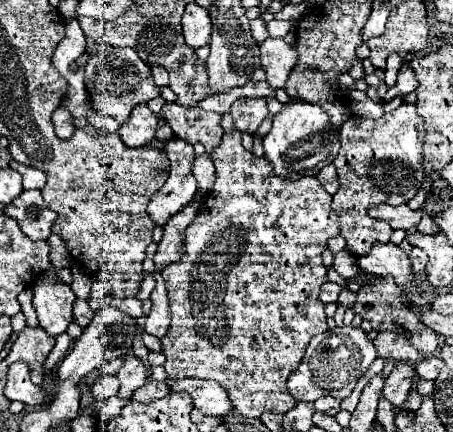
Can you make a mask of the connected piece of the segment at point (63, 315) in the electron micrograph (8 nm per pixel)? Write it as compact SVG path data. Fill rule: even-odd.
M35 283L33 285L33 309L39 317L39 327L51 337L67 331L73 321L71 303L75 293L65 283Z

